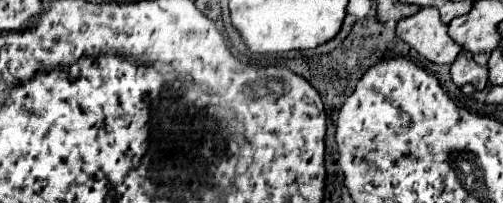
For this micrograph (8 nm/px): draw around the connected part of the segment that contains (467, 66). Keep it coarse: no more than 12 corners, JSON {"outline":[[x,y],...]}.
{"outline":[[461,51],[451,65],[457,87],[471,83],[477,91],[487,85],[487,67],[475,65]]}

